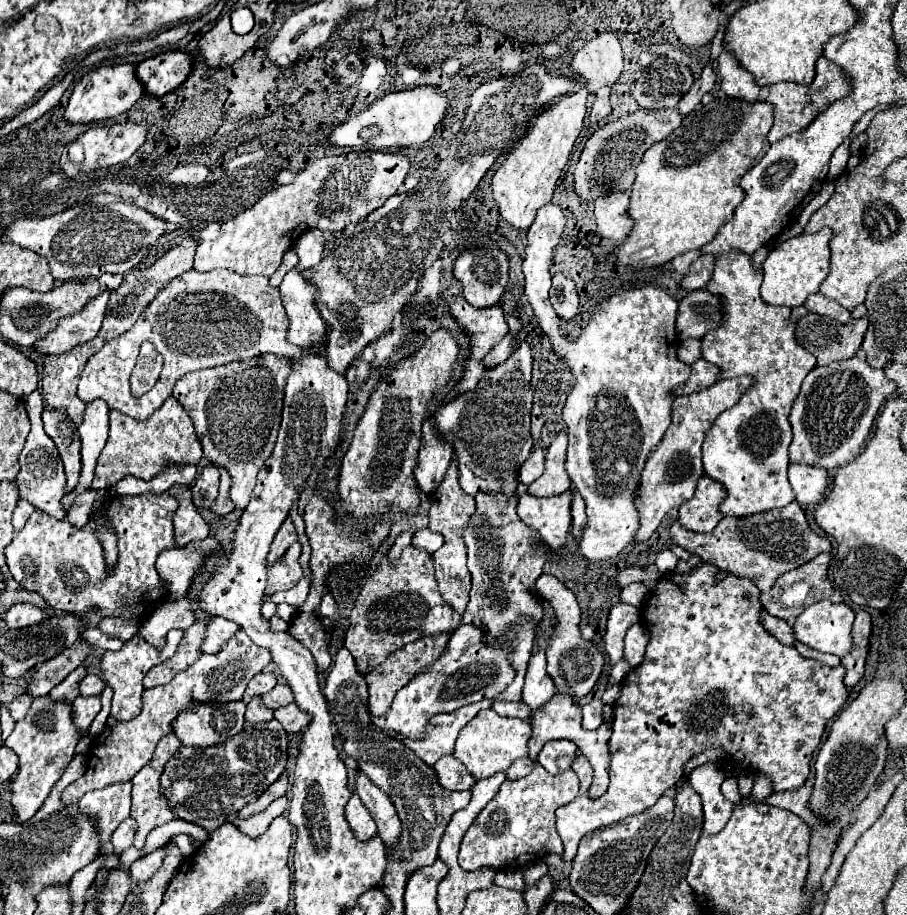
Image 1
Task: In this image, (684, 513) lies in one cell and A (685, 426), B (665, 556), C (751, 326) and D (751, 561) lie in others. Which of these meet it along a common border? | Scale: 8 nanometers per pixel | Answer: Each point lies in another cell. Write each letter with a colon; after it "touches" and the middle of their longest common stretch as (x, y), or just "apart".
A: touches (692, 496)
B: apart
C: touches (724, 492)
D: touches (692, 530)

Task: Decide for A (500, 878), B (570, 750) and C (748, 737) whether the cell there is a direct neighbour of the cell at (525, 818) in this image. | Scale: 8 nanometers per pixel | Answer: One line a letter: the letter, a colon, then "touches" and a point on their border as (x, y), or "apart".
A: touches (508, 867)
B: touches (550, 772)
C: touches (564, 804)

